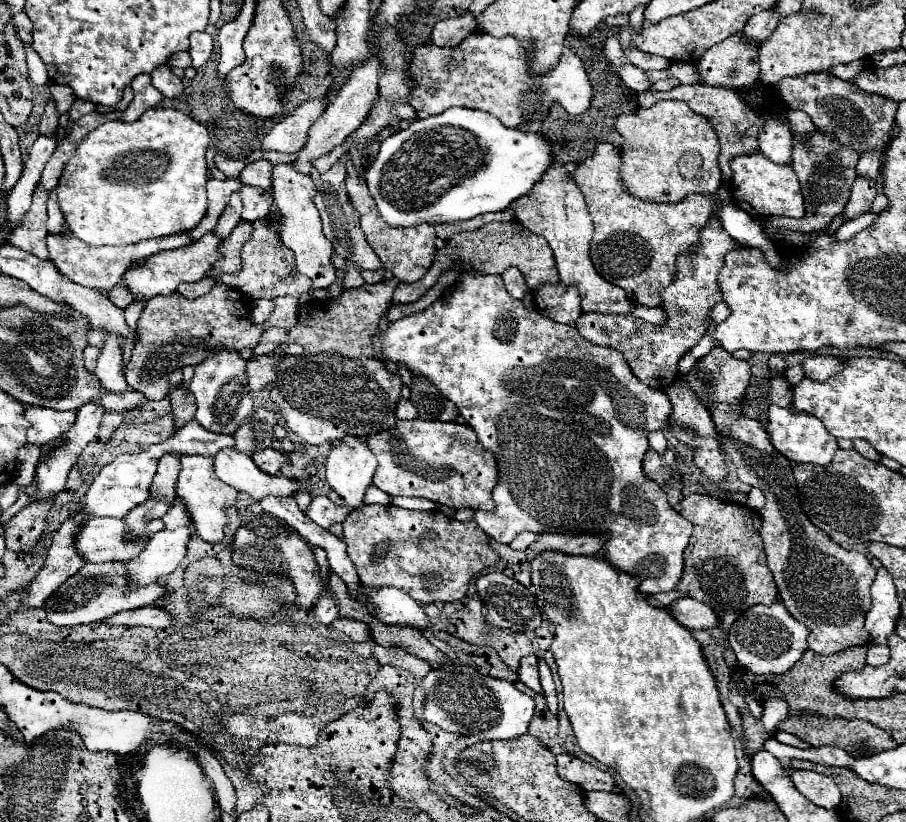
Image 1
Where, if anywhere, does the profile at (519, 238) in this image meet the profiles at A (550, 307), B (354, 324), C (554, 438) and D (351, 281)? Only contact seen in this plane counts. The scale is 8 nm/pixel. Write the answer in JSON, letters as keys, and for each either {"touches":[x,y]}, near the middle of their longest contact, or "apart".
{"A":{"touches":[544,282]},"B":{"touches":[392,293]},"C":{"touches":[480,273]},"D":"apart"}

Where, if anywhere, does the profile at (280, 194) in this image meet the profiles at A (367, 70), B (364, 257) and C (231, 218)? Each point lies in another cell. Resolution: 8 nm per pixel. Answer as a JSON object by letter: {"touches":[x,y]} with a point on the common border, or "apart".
{"A":{"touches":[300,170]},"B":{"touches":[320,217]},"C":"apart"}

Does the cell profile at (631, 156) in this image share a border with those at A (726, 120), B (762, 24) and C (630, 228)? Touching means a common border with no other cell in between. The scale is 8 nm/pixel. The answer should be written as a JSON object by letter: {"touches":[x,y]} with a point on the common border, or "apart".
{"A":{"touches":[701,115]},"B":"apart","C":{"touches":[654,201]}}

